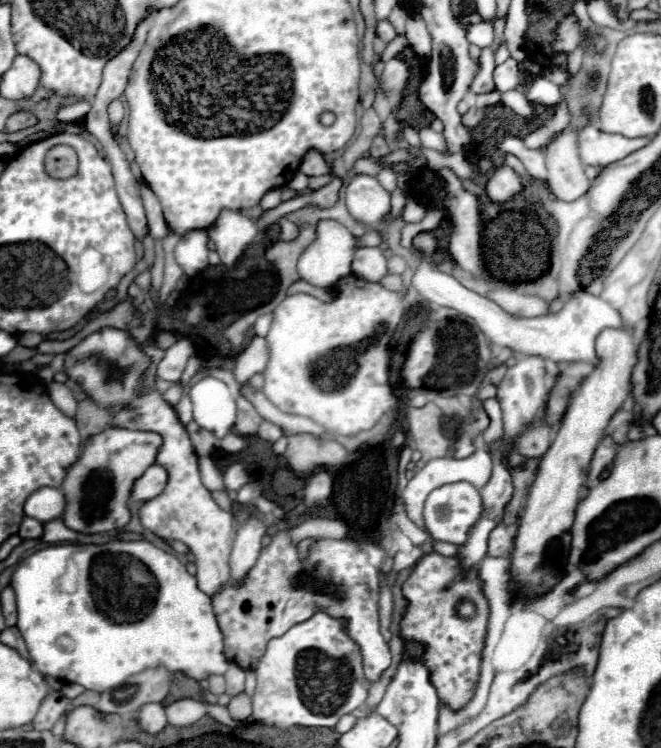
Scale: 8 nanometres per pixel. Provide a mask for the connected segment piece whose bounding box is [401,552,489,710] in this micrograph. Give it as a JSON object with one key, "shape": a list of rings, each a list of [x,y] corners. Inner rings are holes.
{"shape":[[[431,552],[413,568],[409,580],[403,584],[403,594],[409,600],[409,608],[401,620],[401,636],[429,642],[425,662],[433,666],[437,694],[441,702],[459,710],[469,702],[473,696],[473,686],[477,684],[481,666],[481,634],[485,634],[485,614],[489,614],[489,610],[485,610],[485,596],[478,576],[473,576],[473,582],[457,582],[457,578],[453,578],[453,566],[457,566],[457,556],[445,558]],[[445,586],[449,586],[449,590],[445,590]],[[465,598],[469,598],[477,608],[473,618],[463,618],[455,610],[455,606]]]}

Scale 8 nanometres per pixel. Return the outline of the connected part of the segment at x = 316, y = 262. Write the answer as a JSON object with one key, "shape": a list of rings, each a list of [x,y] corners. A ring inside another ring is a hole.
{"shape":[[[321,220],[317,224],[315,242],[299,258],[299,276],[313,286],[319,286],[325,290],[335,290],[339,280],[353,274],[351,262],[353,262],[355,252],[357,252],[357,238],[345,226],[341,226],[339,222],[333,222],[333,220]]]}

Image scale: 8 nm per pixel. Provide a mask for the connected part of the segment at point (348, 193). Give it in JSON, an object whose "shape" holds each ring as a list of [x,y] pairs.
{"shape":[[[359,174],[345,186],[345,200],[351,216],[371,226],[371,232],[361,238],[361,244],[379,246],[383,242],[381,232],[385,230],[391,212],[391,194],[377,182],[375,176]]]}

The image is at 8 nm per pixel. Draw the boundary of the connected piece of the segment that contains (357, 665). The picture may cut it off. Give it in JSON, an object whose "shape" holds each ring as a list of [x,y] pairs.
{"shape":[[[315,612],[309,620],[291,626],[283,636],[271,638],[257,668],[253,718],[275,728],[335,728],[341,716],[367,700],[369,680],[363,674],[363,656],[345,630],[345,618]]]}

